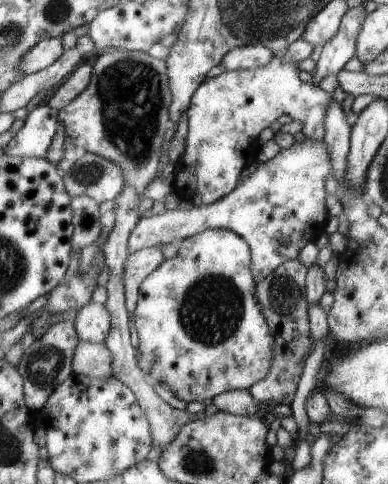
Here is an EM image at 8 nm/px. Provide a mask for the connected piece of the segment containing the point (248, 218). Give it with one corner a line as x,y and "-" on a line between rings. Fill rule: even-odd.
304,137
301,142
294,141
288,148
279,149
279,151
270,160
267,160
266,162
263,163
258,163
253,173
242,178
234,185
234,188
232,188
230,192
227,192
220,198
213,200
211,203
193,206
188,208
188,210
174,209
171,211
164,211
164,213
160,215
151,215
148,218
139,217
138,222
136,222
134,228
132,228
132,230
130,231
127,240
127,247
129,253
134,252
139,248
160,246
168,242
178,242
183,238
192,236
193,234
196,234
197,232
200,232
201,230
207,228
214,227
214,228
228,229
231,230
232,232
235,232
237,235
240,235
241,238
245,240
245,243
249,246
250,274
252,275
253,283
254,284
259,283
263,278
266,278
266,276
268,276
272,271
274,271
279,264
282,264
283,262
286,262
287,260
290,259
296,259
298,252
300,252
300,248
302,248
304,244
306,244
308,241
314,241
320,234
327,231
328,215
326,212
326,207
324,206
324,195
325,195
324,178
326,178
328,174
332,176
331,162
329,161
328,149
327,146
324,144
323,139
313,141
308,137

